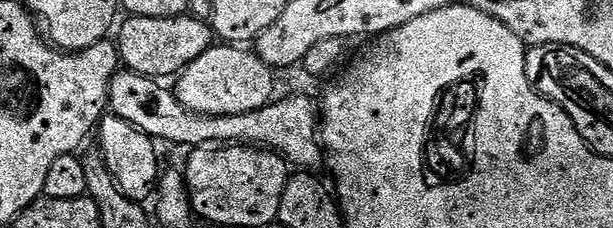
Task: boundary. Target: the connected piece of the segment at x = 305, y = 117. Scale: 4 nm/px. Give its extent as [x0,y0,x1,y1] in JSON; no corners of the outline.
[107,71,323,171]

